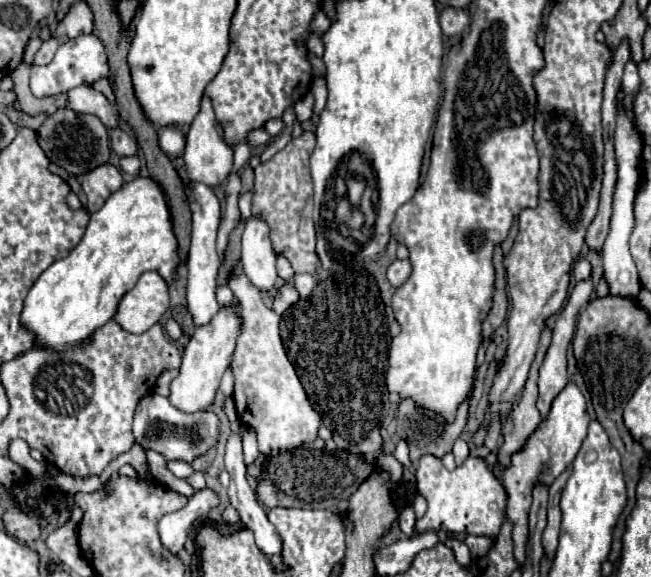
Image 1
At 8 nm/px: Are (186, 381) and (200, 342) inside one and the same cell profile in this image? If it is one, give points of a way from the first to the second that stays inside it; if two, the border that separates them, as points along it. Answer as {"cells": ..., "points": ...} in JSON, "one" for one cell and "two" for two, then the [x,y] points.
{"cells":"one","points":[[204,362]]}

